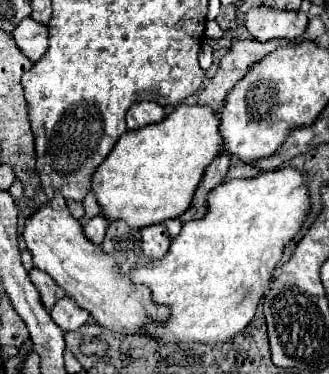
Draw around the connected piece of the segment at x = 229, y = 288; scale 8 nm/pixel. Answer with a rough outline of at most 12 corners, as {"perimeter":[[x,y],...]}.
{"perimeter":[[294,167],[232,179],[132,281],[158,341],[224,343],[254,319],[310,213]]}

